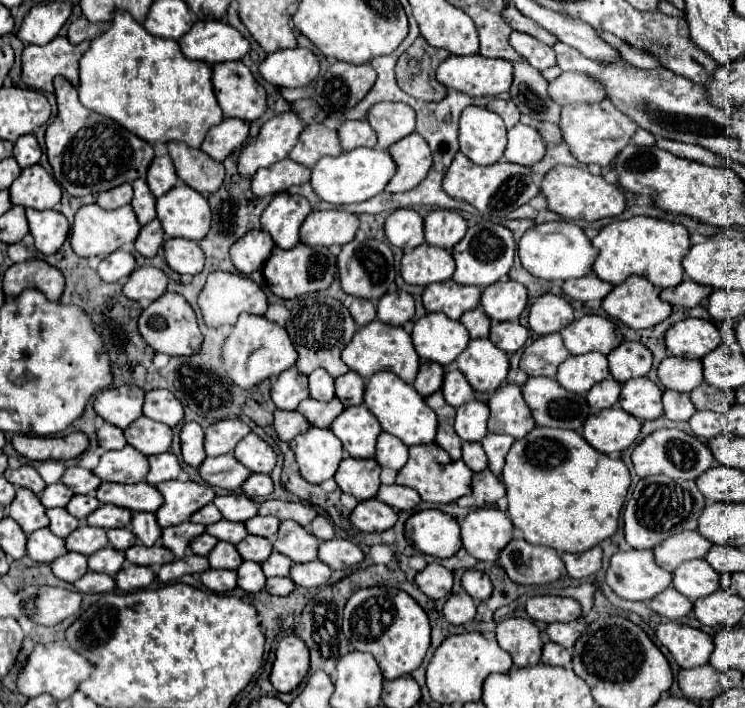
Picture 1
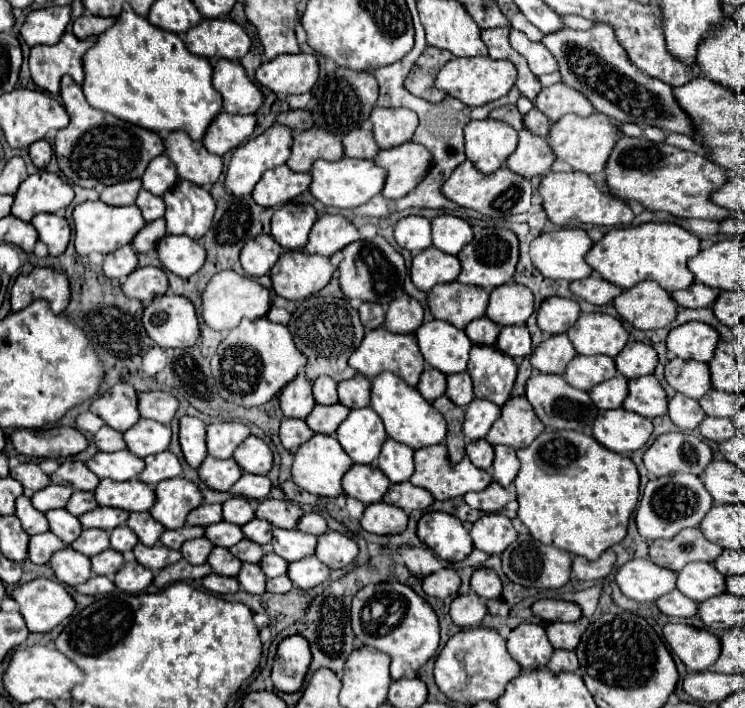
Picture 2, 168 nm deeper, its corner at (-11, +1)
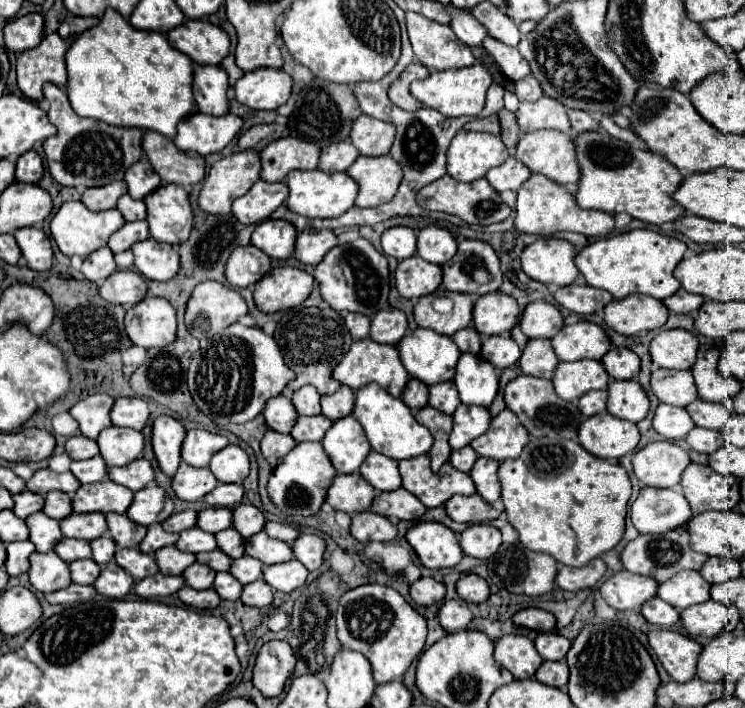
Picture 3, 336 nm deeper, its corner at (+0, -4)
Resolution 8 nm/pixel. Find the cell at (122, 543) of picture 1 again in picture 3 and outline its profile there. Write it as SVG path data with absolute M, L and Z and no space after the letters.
M103 535L95 541L91 541L91 549L93 549L93 561L97 561L99 565L107 565L115 555L117 545L109 535Z

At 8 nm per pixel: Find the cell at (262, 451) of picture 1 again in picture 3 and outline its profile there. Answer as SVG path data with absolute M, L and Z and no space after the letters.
M227 445L213 455L209 469L221 483L243 483L249 475L249 455L239 445Z

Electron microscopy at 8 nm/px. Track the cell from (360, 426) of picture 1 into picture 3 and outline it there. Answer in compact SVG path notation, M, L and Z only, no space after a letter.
M353 415L333 423L333 427L323 437L323 447L337 473L357 471L371 451L365 431Z

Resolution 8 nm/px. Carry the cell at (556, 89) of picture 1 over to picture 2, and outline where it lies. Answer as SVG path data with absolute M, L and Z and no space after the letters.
M558 82L554 86L542 88L538 96L534 98L534 108L544 112L550 122L560 120L564 114L578 114L578 116L588 116L594 112L592 104L588 98L584 98L580 92L574 88Z

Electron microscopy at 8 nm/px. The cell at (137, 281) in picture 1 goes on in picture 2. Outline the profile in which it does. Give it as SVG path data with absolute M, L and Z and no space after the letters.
M148 266L148 268L136 268L122 280L122 292L128 298L140 300L144 307L149 306L154 296L166 294L168 290L168 278L164 270Z

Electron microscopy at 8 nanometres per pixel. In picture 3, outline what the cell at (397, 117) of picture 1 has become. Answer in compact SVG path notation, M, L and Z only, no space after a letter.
M361 115L351 129L351 143L361 155L387 155L395 141L395 127L387 121L379 121Z

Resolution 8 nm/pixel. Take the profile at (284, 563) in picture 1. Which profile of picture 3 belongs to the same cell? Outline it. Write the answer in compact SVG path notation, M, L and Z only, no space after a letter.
M245 555L245 557L233 561L231 573L233 573L233 577L237 577L243 585L247 585L247 583L253 583L253 581L257 581L257 579L263 579L263 563L257 561L255 557Z

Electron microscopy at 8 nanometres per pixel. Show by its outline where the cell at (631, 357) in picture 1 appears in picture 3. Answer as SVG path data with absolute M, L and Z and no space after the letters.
M611 347L609 353L605 353L605 357L601 359L601 363L613 379L633 379L639 375L641 359L631 349Z

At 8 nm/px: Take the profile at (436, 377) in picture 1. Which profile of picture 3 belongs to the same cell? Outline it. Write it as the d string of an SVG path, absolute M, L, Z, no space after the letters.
M409 379L405 391L403 391L403 401L407 407L411 407L411 411L419 411L427 405L429 401L429 389L425 383L417 381L417 379Z

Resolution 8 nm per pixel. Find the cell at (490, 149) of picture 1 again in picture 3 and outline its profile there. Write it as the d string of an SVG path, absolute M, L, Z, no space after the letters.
M461 131L453 137L447 151L447 173L463 183L485 177L491 167L507 159L507 147L499 135Z

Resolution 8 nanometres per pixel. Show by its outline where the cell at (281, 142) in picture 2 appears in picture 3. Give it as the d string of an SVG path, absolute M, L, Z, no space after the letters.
M253 149L237 151L213 163L199 195L205 213L229 213L233 199L245 195L261 175L261 155Z

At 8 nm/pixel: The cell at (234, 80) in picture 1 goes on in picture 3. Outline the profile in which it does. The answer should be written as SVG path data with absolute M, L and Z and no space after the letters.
M195 65L193 97L201 113L221 117L229 113L227 73L219 65Z

